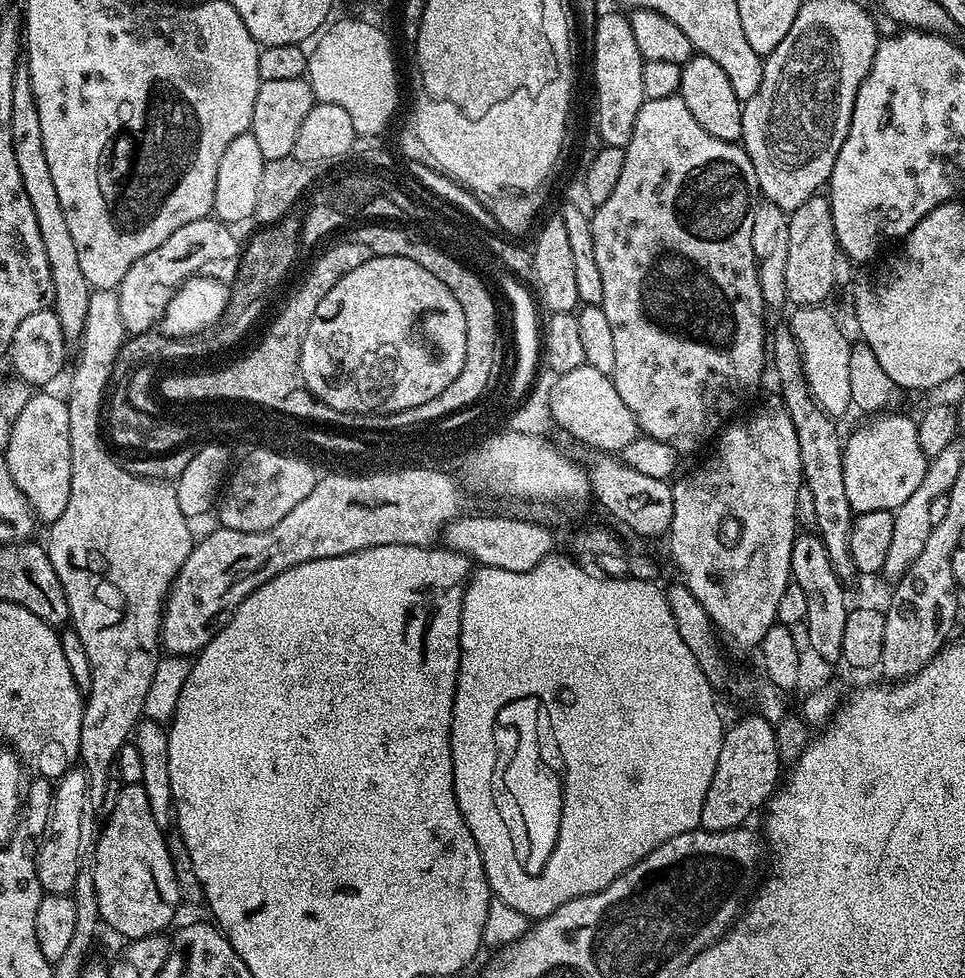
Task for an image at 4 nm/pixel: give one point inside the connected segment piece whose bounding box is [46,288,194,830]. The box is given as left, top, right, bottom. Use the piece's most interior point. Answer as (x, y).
(118, 546)

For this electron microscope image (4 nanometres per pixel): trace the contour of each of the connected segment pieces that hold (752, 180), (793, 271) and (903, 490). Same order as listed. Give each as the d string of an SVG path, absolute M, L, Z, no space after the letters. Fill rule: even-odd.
M677 94L670 98L654 98L653 100L645 99L642 110L638 110L638 118L634 122L634 134L630 138L628 147L624 149L624 165L622 166L622 174L618 178L618 182L615 184L614 190L610 194L610 198L606 198L606 202L602 202L598 205L590 216L592 221L592 233L594 234L594 258L598 261L598 271L602 274L602 302L600 303L600 307L603 308L604 313L606 314L606 319L610 322L610 330L614 333L614 370L610 374L612 381L618 390L618 395L622 398L622 402L626 402L626 406L630 406L630 414L634 414L637 429L639 429L643 435L654 438L658 442L666 442L677 452L677 454L692 452L695 448L702 447L708 439L711 441L713 437L717 435L718 429L721 425L723 425L725 421L733 415L731 412L734 411L735 408L747 398L747 396L755 394L756 387L759 386L760 379L764 376L764 360L766 364L764 311L766 311L766 305L762 298L762 286L758 286L758 270L756 269L754 246L752 245L752 235L754 234L754 210L756 209L757 203L758 178L754 174L754 166L750 162L750 158L745 154L743 147L741 147L739 143L730 140L723 140L722 138L714 138L714 134L708 134L706 130L698 124L697 119L694 118L694 114L690 114L690 106L686 106L686 102L679 96L679 94Z
M824 194L811 196L788 217L790 226L789 252L786 254L786 294L793 305L825 303L824 299L837 287L834 280L834 258L838 253L832 205Z
M873 415L869 424L854 429L843 441L842 473L849 504L856 514L870 510L892 512L902 506L902 502L918 490L928 469L930 458L922 450L916 420L908 416L886 415Z

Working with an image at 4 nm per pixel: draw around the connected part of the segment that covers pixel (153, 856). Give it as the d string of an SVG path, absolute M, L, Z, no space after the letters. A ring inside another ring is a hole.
M124 784L118 794L117 804L107 813L96 838L94 854L94 890L98 900L101 921L107 923L125 941L154 936L165 931L164 927L176 916L176 907L182 904L174 866L170 862L165 829L154 822L146 790L138 784Z

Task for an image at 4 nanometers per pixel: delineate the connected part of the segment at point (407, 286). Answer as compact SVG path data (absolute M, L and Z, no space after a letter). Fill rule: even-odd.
M374 256L362 262L346 278L318 302L318 310L314 310L314 318L310 318L310 326L306 326L306 338L302 338L302 350L300 351L300 367L298 376L303 387L308 389L309 394L326 403L336 411L352 413L356 416L388 416L398 411L408 411L411 407L421 406L422 403L437 398L446 386L450 385L462 370L463 358L466 356L466 321L462 314L462 307L458 301L430 270L418 266L418 262L410 262L410 258L394 258L393 256Z

